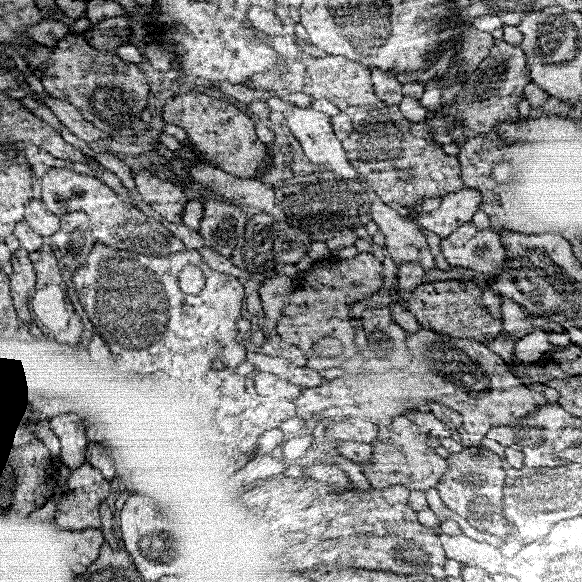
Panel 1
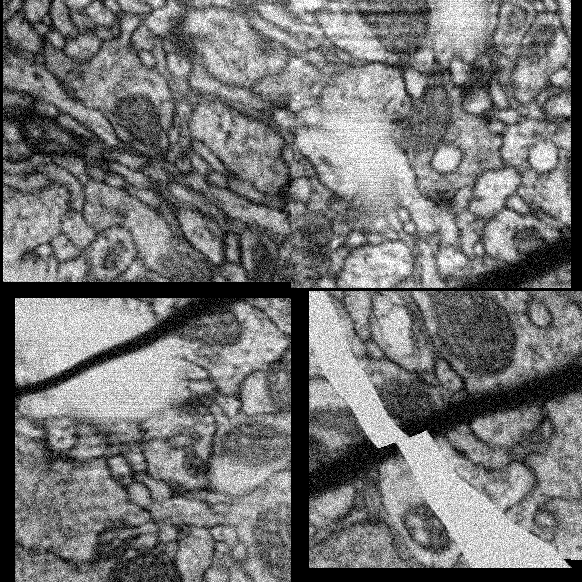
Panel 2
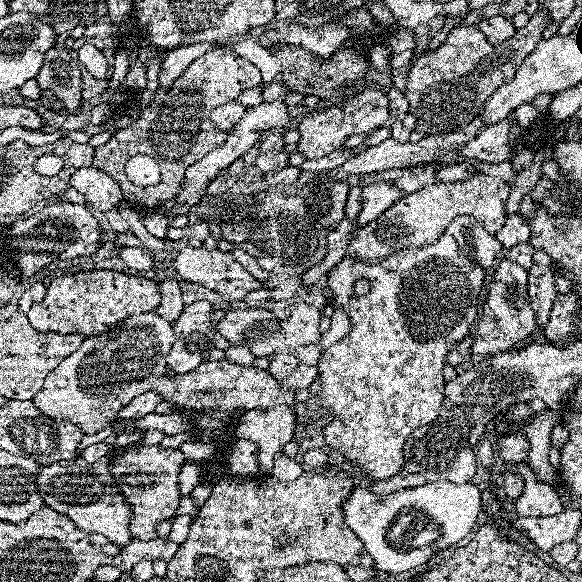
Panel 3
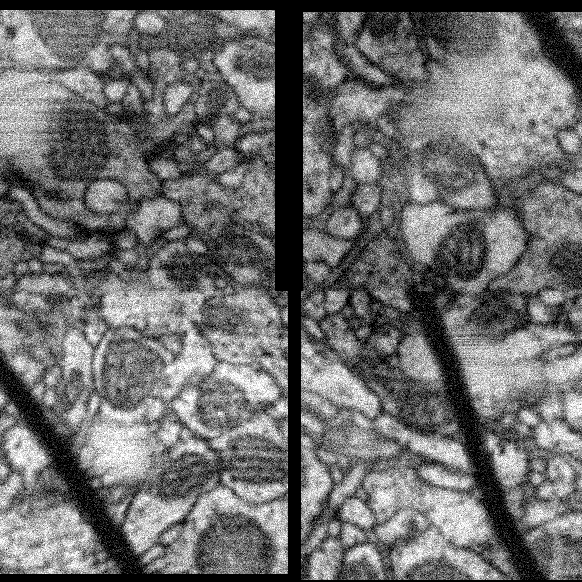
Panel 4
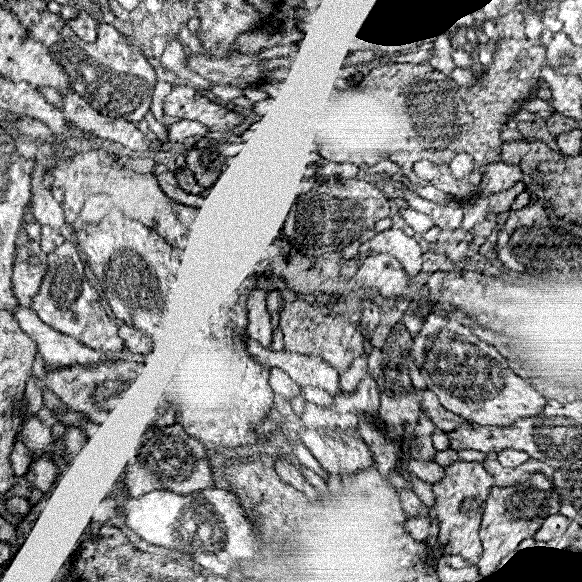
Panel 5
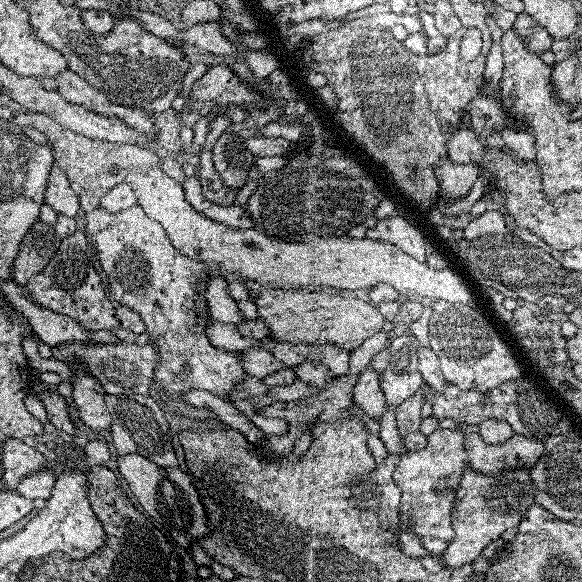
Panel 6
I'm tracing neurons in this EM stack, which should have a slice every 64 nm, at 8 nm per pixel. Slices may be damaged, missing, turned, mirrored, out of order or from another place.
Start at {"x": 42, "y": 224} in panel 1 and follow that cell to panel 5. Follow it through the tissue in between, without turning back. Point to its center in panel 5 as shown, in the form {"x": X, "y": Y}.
{"x": 47, "y": 211}

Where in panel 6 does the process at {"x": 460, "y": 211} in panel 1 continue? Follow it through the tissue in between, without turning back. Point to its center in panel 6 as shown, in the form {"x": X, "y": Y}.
{"x": 454, "y": 182}

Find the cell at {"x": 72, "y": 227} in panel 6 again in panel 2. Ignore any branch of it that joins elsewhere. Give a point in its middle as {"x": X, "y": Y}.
{"x": 63, "y": 251}

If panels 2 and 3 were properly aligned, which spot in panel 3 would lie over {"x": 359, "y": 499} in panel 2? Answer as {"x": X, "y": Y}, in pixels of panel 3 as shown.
{"x": 505, "y": 527}

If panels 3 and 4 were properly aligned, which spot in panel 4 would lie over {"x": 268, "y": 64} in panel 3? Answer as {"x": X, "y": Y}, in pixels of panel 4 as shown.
{"x": 566, "y": 374}

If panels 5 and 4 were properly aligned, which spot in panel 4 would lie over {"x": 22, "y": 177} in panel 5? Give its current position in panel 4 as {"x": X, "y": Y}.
{"x": 325, "y": 475}

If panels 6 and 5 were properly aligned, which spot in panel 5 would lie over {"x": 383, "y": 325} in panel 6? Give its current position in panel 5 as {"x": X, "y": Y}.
{"x": 363, "y": 346}

